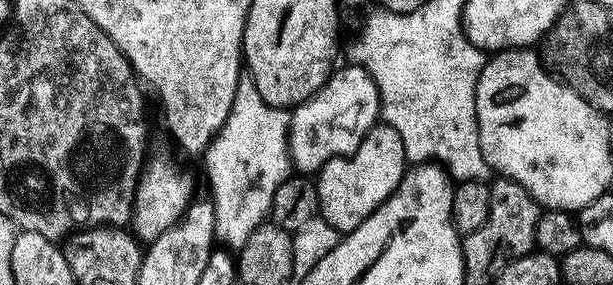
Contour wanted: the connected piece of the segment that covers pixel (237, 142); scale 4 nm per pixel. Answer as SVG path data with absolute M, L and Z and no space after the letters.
M250 77L240 78L237 97L225 125L201 155L215 194L213 218L215 237L220 244L242 245L249 233L268 222L273 193L277 193L277 185L286 181L293 171L290 130L290 114L284 108L266 103Z

